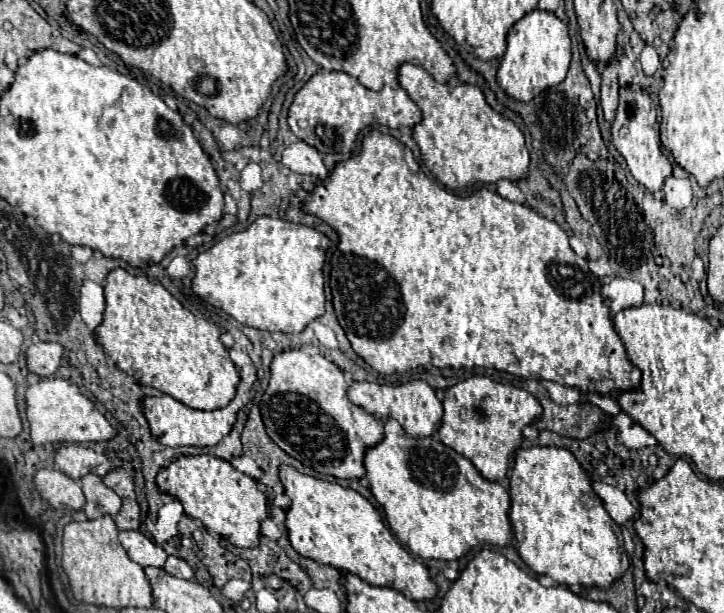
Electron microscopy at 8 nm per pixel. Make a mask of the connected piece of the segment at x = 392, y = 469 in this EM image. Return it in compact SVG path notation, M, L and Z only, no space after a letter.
M394 419L384 421L384 433L384 441L366 451L364 467L370 491L384 507L386 519L402 545L422 559L456 561L470 549L484 543L492 547L506 547L512 543L514 531L510 523L510 495L500 483L486 481L466 457L446 447L438 437L414 439L404 433L402 425Z

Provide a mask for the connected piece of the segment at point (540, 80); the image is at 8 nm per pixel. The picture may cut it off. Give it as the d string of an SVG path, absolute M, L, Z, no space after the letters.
M534 9L526 13L508 33L508 49L500 61L498 83L518 101L530 101L536 93L564 81L572 61L572 41L568 27L550 11Z

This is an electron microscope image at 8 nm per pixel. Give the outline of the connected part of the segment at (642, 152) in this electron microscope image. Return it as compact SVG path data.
M620 87L620 103L616 111L616 119L612 123L612 143L626 159L632 177L642 183L650 191L658 191L666 177L672 175L672 163L664 155L660 145L660 133L656 123L656 105L646 89L640 87Z

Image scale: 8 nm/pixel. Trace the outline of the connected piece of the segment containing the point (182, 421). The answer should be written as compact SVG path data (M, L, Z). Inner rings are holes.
M252 363L244 365L236 397L224 409L216 409L216 411L198 411L198 409L186 407L184 403L176 401L170 395L164 395L164 397L146 397L144 399L144 415L146 415L148 423L150 423L150 431L152 431L154 439L158 439L158 443L162 443L166 447L180 447L180 445L208 447L208 445L218 445L232 431L232 427L236 423L238 411L248 405L250 389L252 389L256 377L258 377L256 375L256 367Z

